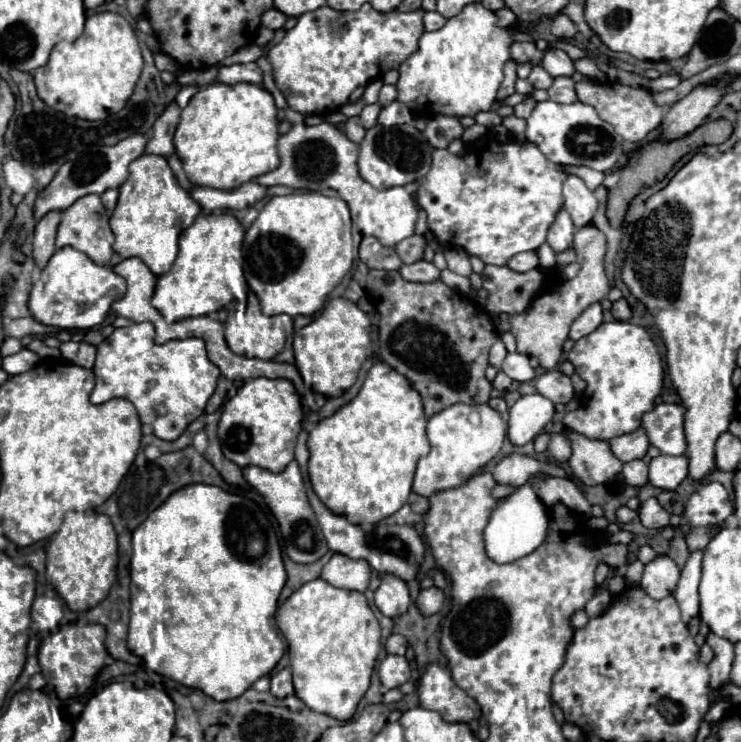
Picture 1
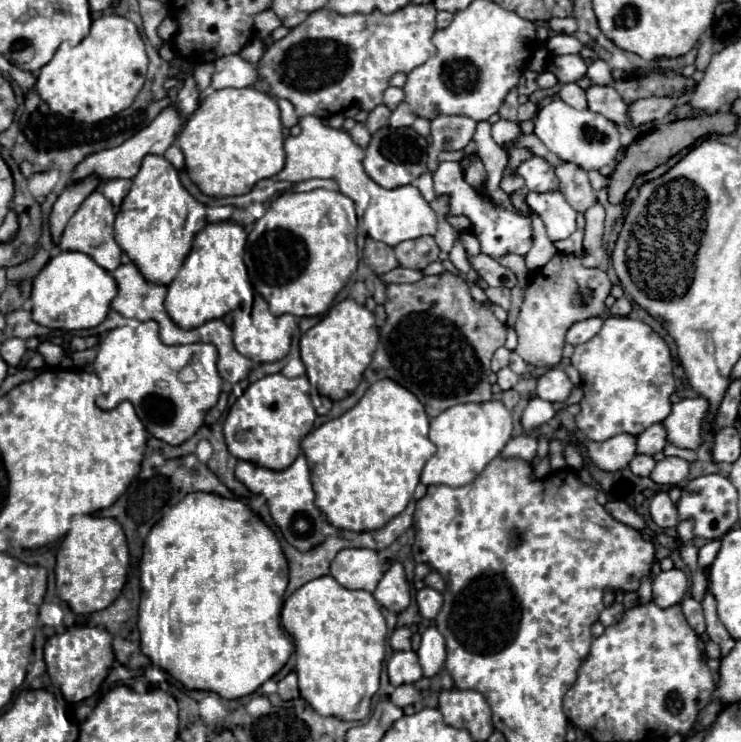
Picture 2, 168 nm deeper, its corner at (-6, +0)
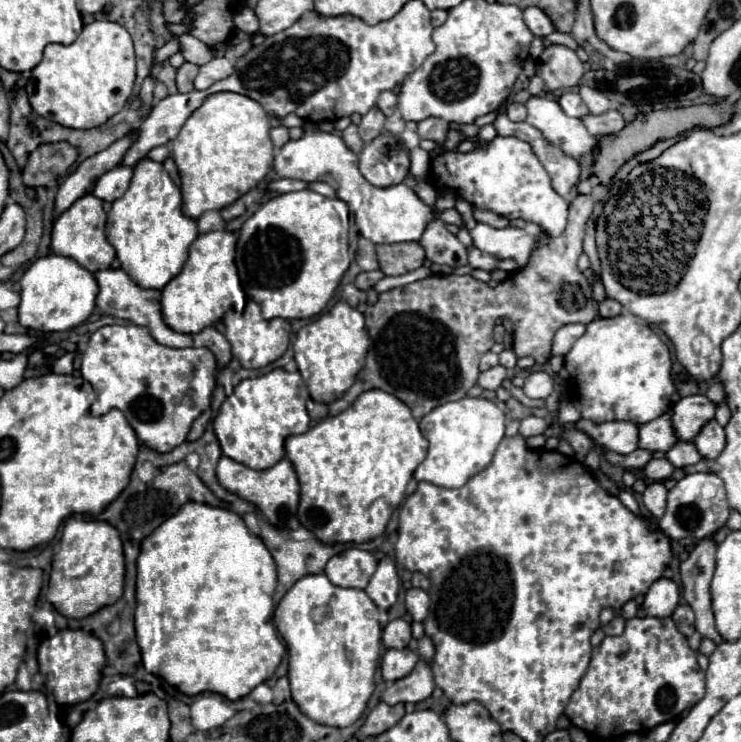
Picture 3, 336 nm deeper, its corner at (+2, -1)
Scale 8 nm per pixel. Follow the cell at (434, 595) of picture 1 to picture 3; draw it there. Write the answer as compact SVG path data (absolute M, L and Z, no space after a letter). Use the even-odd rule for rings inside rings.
M410 588L406 592L406 610L414 622L422 622L430 608L430 596L422 588Z

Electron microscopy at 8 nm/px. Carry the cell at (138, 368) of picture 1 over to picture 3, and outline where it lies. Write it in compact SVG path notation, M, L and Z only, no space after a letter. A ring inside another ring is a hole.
M118 324L98 328L82 354L82 376L92 384L96 392L96 402L92 404L92 416L102 416L112 408L126 414L136 436L156 452L168 452L180 446L192 422L210 408L210 396L216 386L216 358L208 348L168 348L158 344L144 326Z

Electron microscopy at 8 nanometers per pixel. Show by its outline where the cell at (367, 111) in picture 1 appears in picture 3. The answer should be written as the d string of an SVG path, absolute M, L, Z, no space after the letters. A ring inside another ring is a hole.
M376 106L368 114L362 116L358 132L360 132L360 138L364 140L364 144L370 144L384 130L384 120L386 120L386 116Z

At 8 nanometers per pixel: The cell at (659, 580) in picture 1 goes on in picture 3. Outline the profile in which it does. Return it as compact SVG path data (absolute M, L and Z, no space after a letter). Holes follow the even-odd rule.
M660 578L646 592L644 610L646 610L648 616L668 618L676 610L678 600L680 600L678 586L672 580L668 580L668 578Z

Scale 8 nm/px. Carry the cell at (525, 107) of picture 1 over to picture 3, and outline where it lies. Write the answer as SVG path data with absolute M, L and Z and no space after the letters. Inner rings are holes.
M510 102L510 104L508 104L506 114L508 114L508 118L510 118L512 122L522 122L522 120L526 120L526 108L524 108L522 104L516 104L516 102Z

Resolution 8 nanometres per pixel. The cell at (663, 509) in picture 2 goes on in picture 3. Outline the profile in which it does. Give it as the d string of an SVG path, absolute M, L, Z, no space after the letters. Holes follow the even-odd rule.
M652 482L650 486L646 486L646 490L642 492L642 502L648 508L648 512L660 520L660 514L664 514L664 506L666 506L666 486L662 486L662 482Z

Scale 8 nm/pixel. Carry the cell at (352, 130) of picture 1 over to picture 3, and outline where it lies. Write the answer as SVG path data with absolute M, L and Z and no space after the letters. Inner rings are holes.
M350 124L350 126L342 132L342 140L344 140L344 144L346 144L354 154L360 154L360 150L364 148L364 142L362 142L360 136L358 136L358 126L354 126L354 124Z

